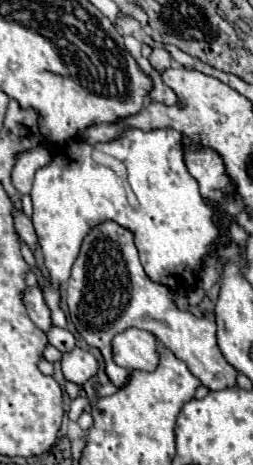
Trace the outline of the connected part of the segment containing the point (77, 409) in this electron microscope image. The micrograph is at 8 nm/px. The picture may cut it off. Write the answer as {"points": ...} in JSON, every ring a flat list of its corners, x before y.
{"points":[[77,397,71,401,70,410,68,416,71,421,76,422,80,415,84,412,84,408,87,406,87,398]]}

